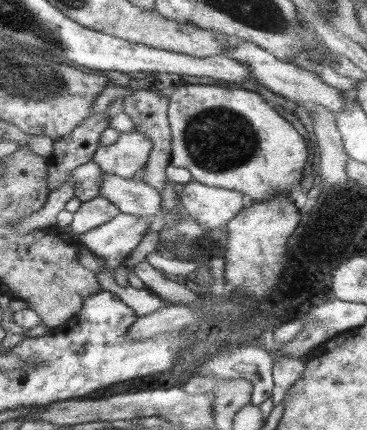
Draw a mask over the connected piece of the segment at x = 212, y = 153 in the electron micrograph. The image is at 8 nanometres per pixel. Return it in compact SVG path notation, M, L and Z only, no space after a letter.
M182 83L169 97L167 117L172 139L171 163L180 169L188 169L193 180L206 186L241 192L254 201L273 198L275 192L289 195L292 186L302 180L302 170L308 158L304 138L256 92Z

